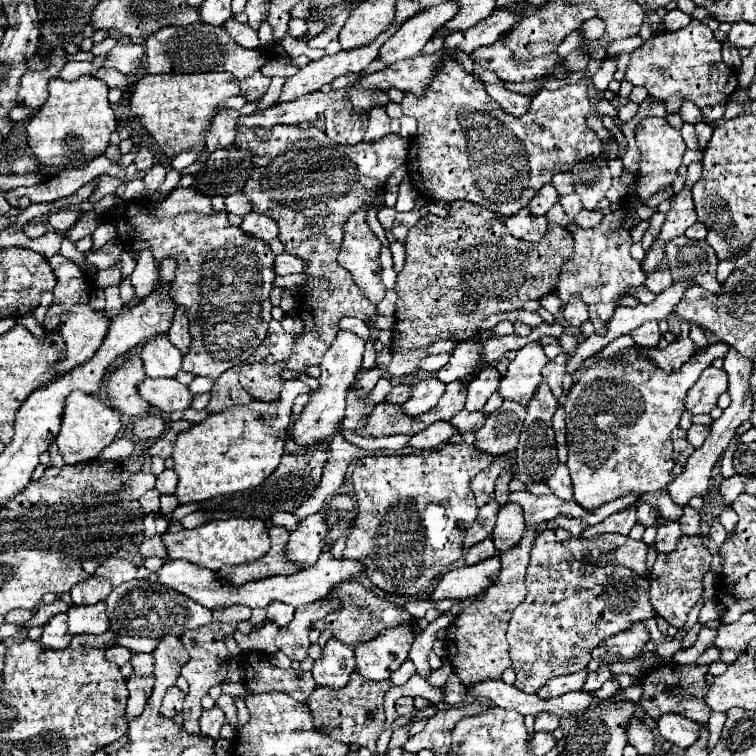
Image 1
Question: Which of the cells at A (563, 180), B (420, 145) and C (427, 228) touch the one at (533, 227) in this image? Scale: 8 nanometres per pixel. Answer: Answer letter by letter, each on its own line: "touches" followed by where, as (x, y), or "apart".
A: apart
B: touches (514, 212)
C: touches (505, 227)

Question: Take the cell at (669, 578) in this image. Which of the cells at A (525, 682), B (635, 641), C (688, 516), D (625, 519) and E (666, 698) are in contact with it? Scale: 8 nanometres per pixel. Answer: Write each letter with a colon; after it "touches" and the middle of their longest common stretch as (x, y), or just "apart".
A: touches (649, 597)
B: apart
C: touches (691, 534)
D: apart
E: apart

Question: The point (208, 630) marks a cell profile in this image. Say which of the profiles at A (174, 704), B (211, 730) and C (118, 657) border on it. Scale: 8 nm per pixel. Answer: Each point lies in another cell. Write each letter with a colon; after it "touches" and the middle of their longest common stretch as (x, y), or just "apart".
A: touches (183, 703)
B: touches (199, 721)
C: apart

